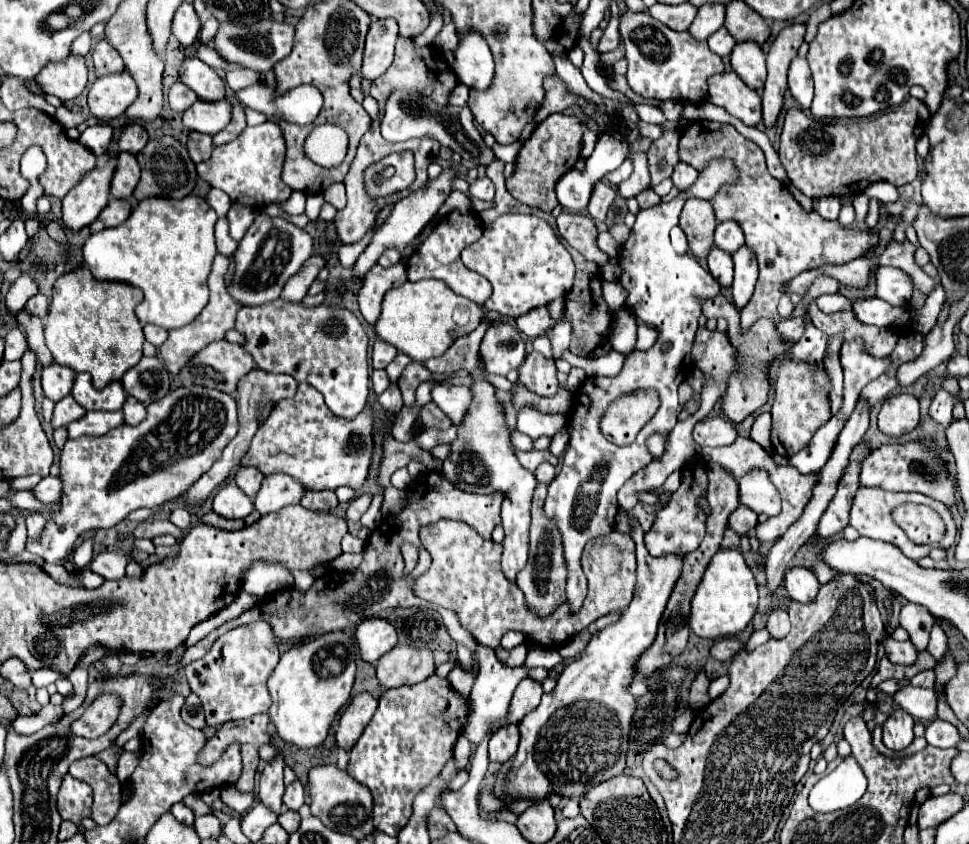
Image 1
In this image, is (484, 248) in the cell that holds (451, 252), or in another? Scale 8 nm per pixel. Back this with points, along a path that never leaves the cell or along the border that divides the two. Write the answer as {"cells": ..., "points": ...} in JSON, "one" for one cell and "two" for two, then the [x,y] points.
{"cells":"two","points":[[483,307],[492,297],[492,285],[485,277],[465,267],[461,259],[461,253],[483,236],[484,226]]}

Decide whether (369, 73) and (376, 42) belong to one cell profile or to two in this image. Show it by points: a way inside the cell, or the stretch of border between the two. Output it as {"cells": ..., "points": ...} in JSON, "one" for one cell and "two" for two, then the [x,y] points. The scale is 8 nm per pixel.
{"cells":"one","points":[[378,58]]}

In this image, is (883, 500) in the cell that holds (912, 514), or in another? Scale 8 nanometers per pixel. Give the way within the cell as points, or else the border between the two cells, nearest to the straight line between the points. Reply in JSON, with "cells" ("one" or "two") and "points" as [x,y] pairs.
{"cells":"two","points":[[940,516],[930,507],[916,503],[901,505],[892,512]]}

